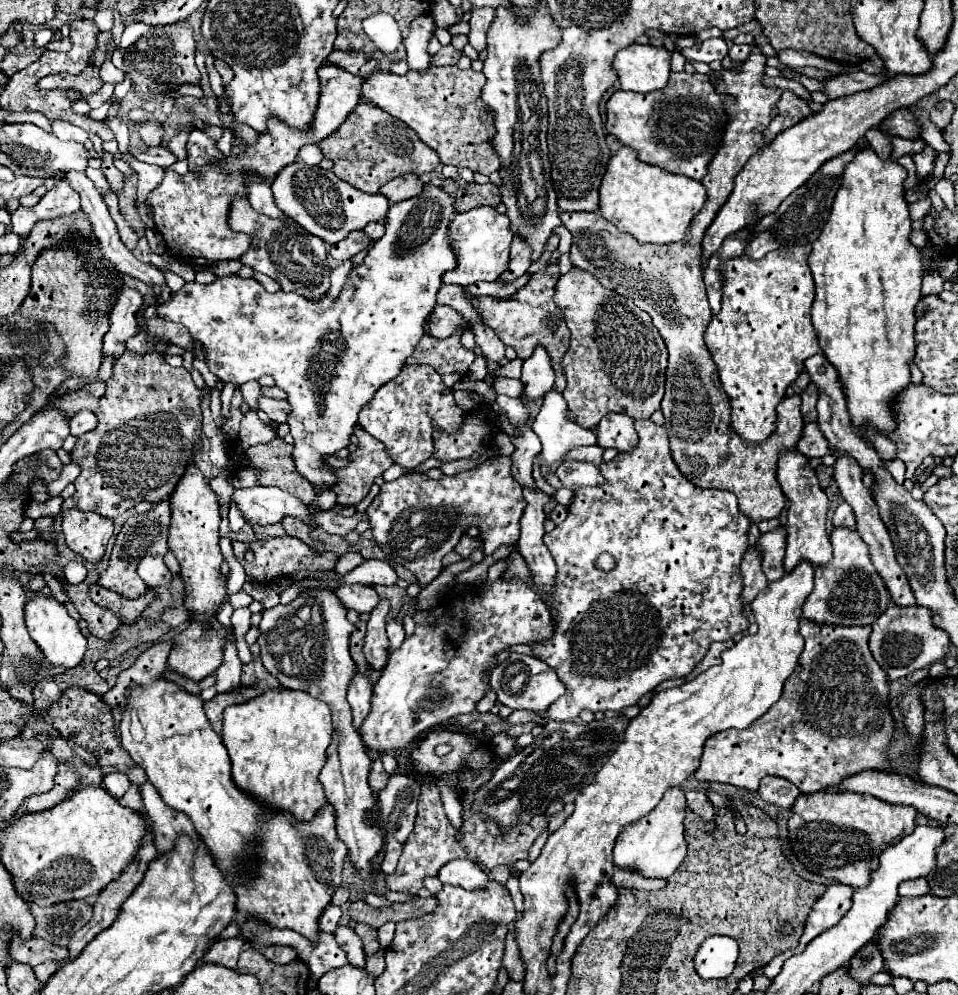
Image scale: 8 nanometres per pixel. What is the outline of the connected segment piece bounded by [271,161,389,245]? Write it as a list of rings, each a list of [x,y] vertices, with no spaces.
[[[295,161],[287,165],[275,181],[271,183],[275,205],[291,219],[295,219],[305,231],[321,237],[325,243],[333,245],[351,233],[353,229],[363,229],[371,221],[383,221],[389,209],[389,199],[381,193],[363,193],[343,179],[339,179],[333,171],[323,167],[309,167],[303,161]]]

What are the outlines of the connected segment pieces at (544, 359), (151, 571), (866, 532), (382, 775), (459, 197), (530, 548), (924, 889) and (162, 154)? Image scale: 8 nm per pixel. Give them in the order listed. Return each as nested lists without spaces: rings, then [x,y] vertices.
[[[537,345],[533,355],[525,359],[523,363],[523,395],[527,399],[537,399],[545,395],[549,389],[553,389],[555,383],[555,371],[553,371],[553,361],[543,345]]]
[[[147,555],[141,559],[139,569],[137,569],[139,577],[149,585],[149,587],[159,587],[159,585],[169,585],[173,575],[171,571],[165,567],[163,557],[159,555]]]
[[[833,449],[831,453],[835,453],[835,457],[837,457],[837,461],[835,461],[835,465],[833,465],[833,469],[835,469],[835,475],[833,475],[833,477],[835,477],[837,485],[839,485],[839,491],[841,491],[841,495],[845,497],[845,501],[853,507],[853,513],[855,513],[855,519],[857,519],[857,533],[859,533],[859,537],[867,543],[867,547],[869,547],[871,563],[875,565],[875,569],[877,569],[879,575],[883,577],[883,581],[885,581],[885,585],[887,585],[887,589],[889,589],[889,593],[891,593],[891,599],[893,599],[897,605],[903,605],[903,607],[915,605],[915,597],[913,597],[913,593],[911,593],[911,587],[909,587],[909,583],[907,583],[907,577],[905,577],[903,569],[899,567],[899,563],[897,563],[897,559],[895,559],[893,543],[891,543],[889,531],[887,531],[887,527],[883,525],[883,521],[881,521],[881,517],[879,517],[877,505],[875,505],[871,493],[869,493],[869,491],[865,489],[865,485],[861,483],[863,469],[861,469],[859,463],[857,463],[851,455],[847,455],[847,453],[839,453],[837,449]]]
[[[375,757],[373,763],[371,763],[371,773],[369,773],[369,787],[377,793],[379,789],[383,789],[389,781],[389,773],[383,769],[381,765],[381,759]]]
[[[443,179],[441,189],[447,191],[455,199],[455,211],[459,213],[483,207],[483,205],[497,207],[501,203],[499,187],[495,187],[493,183],[479,185],[473,181],[473,183],[467,183],[465,187],[459,187],[453,179]]]
[[[523,487],[523,495],[527,501],[527,507],[521,517],[521,539],[519,539],[519,551],[525,557],[527,565],[533,571],[535,583],[543,589],[549,589],[555,579],[555,561],[543,541],[545,537],[545,505],[553,501],[553,495],[537,489],[537,487]]]
[[[913,879],[913,881],[905,881],[903,885],[899,885],[899,897],[919,897],[929,893],[929,883],[927,879]]]
[[[161,145],[161,147],[147,147],[147,149],[135,149],[135,147],[129,147],[131,155],[139,161],[145,161],[145,163],[155,163],[155,165],[161,165],[161,167],[171,167],[173,165],[173,153]]]

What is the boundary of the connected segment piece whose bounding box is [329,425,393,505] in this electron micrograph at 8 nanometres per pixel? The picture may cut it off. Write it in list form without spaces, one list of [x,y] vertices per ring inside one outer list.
[[[355,425],[355,437],[359,439],[359,445],[349,455],[351,461],[341,469],[331,467],[337,483],[331,485],[329,491],[337,495],[337,505],[359,505],[369,495],[375,479],[393,465],[387,447],[367,435],[361,425]]]

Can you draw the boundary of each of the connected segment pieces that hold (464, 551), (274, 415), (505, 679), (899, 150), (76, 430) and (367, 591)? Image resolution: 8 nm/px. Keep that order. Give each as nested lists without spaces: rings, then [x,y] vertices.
[[[463,535],[461,541],[457,543],[455,551],[467,559],[467,557],[469,557],[475,549],[479,549],[479,547],[483,547],[483,539],[481,539],[481,537],[469,537],[469,535]]]
[[[261,395],[257,399],[259,403],[259,409],[265,411],[265,415],[275,421],[275,423],[285,423],[287,421],[287,413],[289,413],[289,405],[287,401],[277,401],[277,399],[269,399],[265,395]]]
[[[509,653],[505,661],[495,665],[495,669],[491,671],[491,687],[497,693],[499,703],[511,709],[529,709],[535,713],[547,711],[549,705],[565,693],[565,685],[559,681],[557,673],[547,663],[543,663],[537,657],[519,653]]]
[[[883,133],[889,141],[891,141],[891,145],[893,145],[893,157],[895,159],[899,159],[901,155],[905,155],[905,153],[921,153],[925,147],[927,147],[927,143],[923,141],[923,139],[915,139],[915,141],[911,141],[911,139],[901,139],[901,137],[893,137],[893,135],[889,133]]]
[[[81,411],[77,413],[71,421],[69,421],[69,429],[71,429],[71,435],[79,437],[91,429],[95,429],[97,425],[97,417],[91,413],[91,411]]]
[[[343,585],[335,589],[335,595],[347,609],[355,609],[357,613],[371,613],[379,603],[379,595],[369,585]]]

